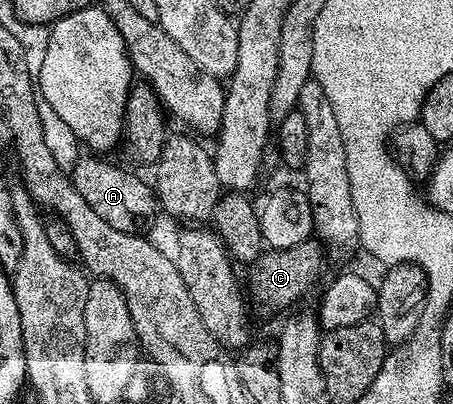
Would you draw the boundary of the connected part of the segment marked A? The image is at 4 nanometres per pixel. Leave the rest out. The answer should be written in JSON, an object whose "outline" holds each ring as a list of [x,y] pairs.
{"outline":[[[81,155],[74,163],[70,176],[78,195],[82,195],[82,199],[86,199],[86,203],[90,203],[93,211],[103,221],[110,223],[110,227],[127,233],[143,234],[144,228],[155,219],[156,213],[158,214],[158,202],[153,186],[116,165],[110,165],[100,157],[103,156]]]}

